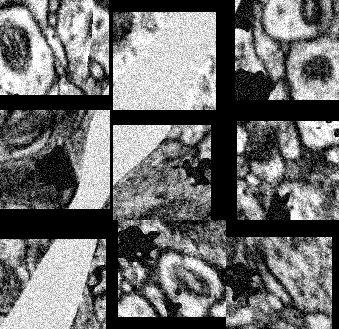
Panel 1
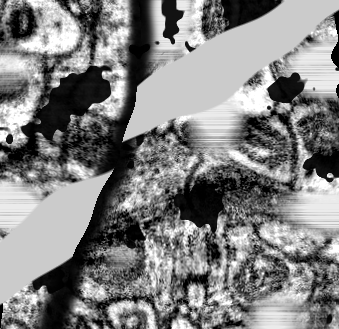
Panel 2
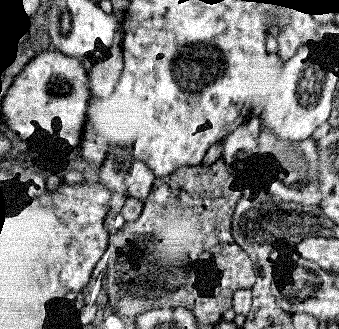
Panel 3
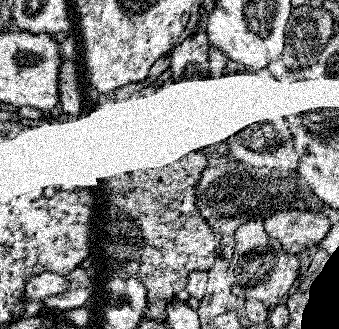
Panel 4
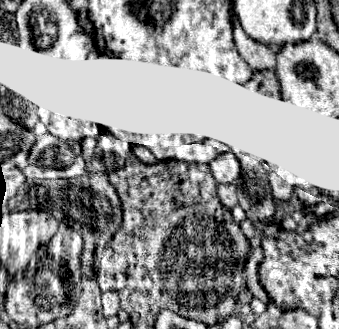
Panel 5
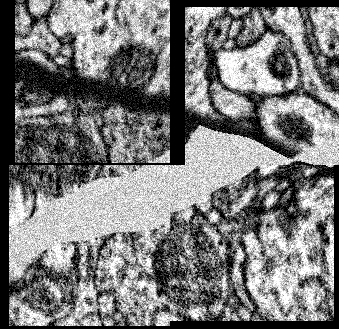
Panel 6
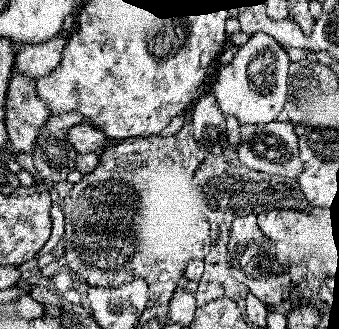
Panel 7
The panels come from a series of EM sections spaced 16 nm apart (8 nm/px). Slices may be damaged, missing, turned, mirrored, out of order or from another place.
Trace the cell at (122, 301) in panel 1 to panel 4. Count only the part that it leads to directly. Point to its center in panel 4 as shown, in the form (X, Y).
(182, 320)

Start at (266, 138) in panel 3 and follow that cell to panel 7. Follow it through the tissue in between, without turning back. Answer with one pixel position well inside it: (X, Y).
(232, 124)

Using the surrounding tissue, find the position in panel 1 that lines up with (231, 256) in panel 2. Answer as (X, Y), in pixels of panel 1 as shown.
(24, 262)

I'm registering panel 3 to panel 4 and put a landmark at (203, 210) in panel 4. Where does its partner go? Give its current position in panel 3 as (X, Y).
(237, 238)

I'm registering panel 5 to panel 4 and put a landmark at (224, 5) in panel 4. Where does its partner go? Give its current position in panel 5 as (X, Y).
(73, 28)

